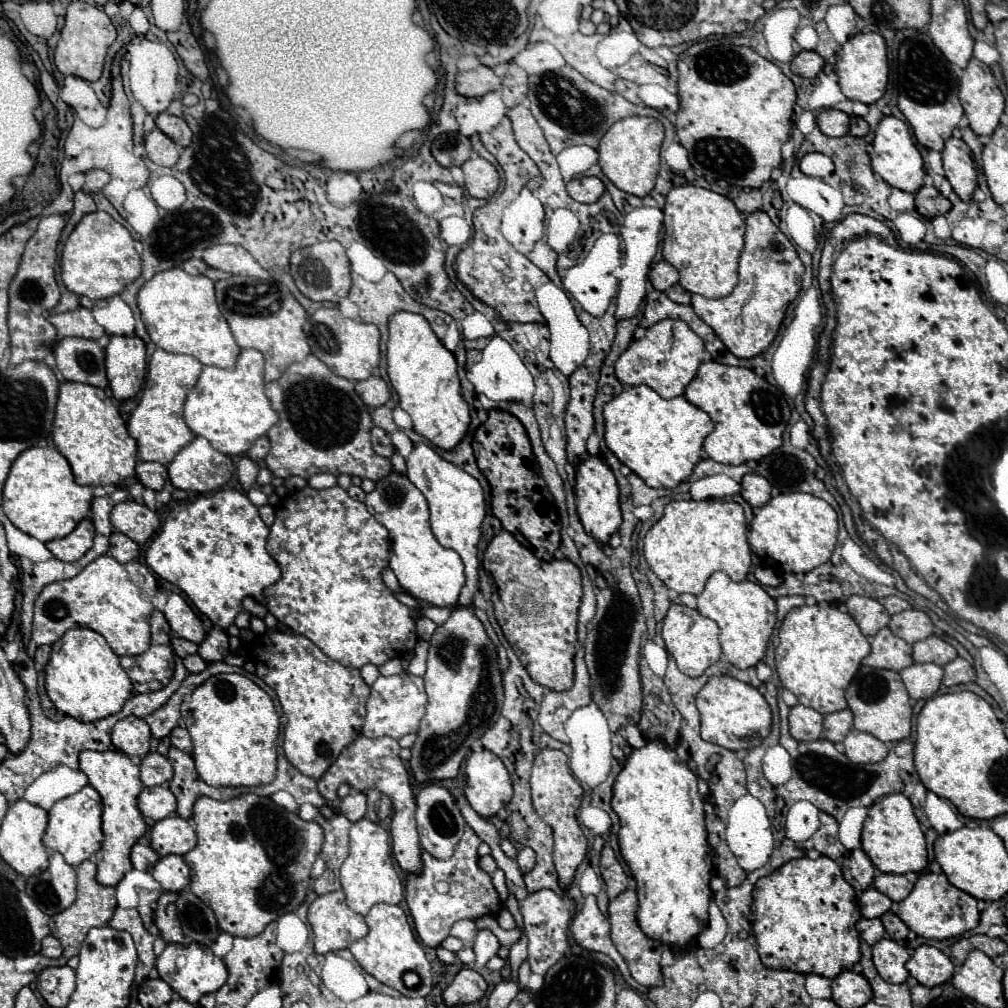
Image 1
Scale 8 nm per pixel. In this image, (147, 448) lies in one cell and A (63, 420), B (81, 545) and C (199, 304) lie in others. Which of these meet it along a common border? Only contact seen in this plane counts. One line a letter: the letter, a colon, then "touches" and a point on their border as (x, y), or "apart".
A: touches (133, 438)
B: apart
C: touches (181, 353)

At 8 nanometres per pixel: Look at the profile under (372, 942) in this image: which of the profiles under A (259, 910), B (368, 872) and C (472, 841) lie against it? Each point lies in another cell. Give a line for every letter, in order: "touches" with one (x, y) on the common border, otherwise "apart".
A: apart
B: touches (379, 903)
C: touches (418, 938)

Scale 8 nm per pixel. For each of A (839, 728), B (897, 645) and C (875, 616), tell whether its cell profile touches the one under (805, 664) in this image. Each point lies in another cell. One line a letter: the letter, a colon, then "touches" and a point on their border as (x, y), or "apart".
A: touches (836, 711)
B: touches (869, 650)
C: touches (855, 622)

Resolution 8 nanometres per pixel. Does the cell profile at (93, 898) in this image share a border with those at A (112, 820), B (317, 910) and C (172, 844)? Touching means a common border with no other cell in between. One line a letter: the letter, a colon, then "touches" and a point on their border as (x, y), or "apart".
A: touches (96, 878)
B: apart
C: apart

